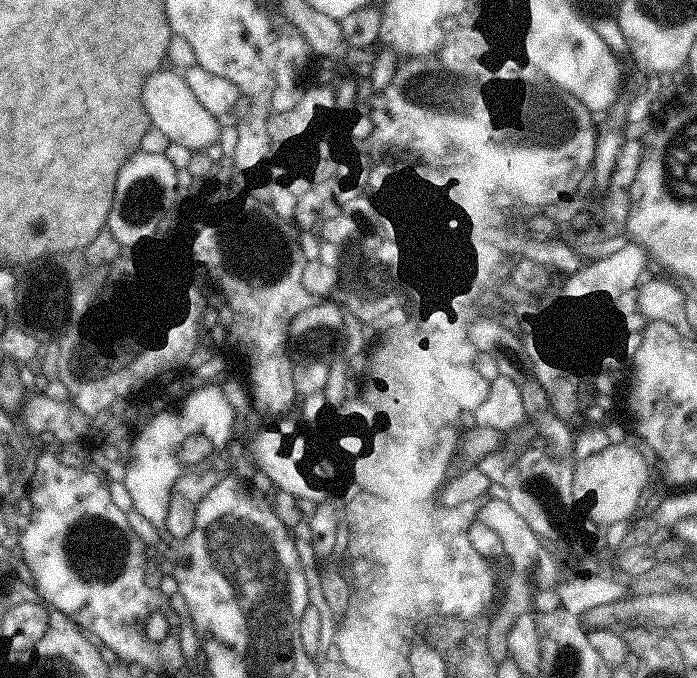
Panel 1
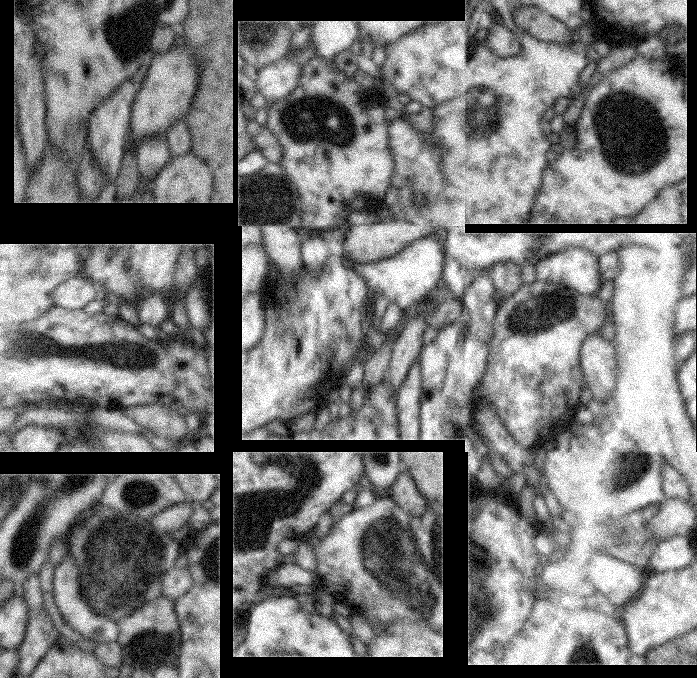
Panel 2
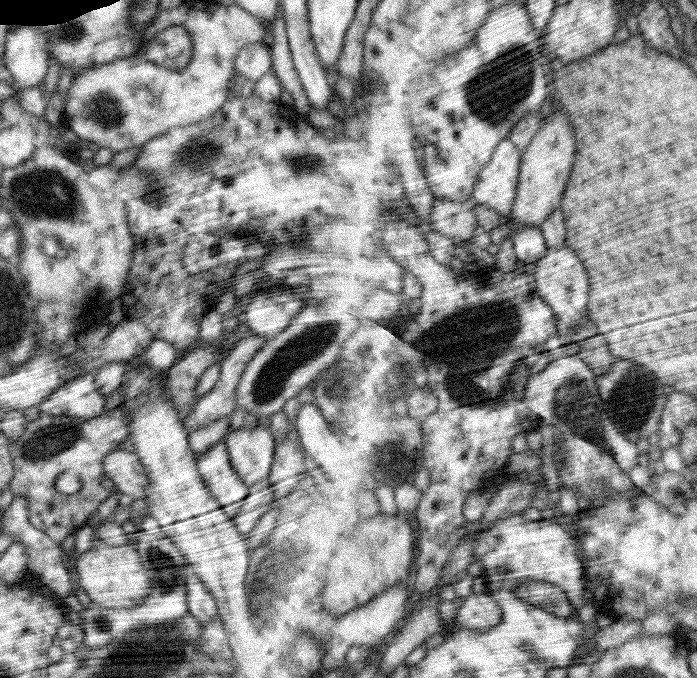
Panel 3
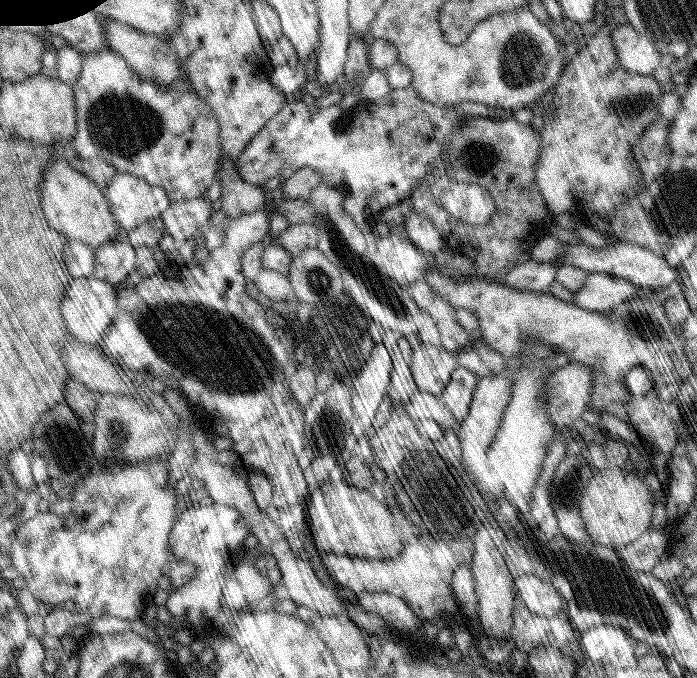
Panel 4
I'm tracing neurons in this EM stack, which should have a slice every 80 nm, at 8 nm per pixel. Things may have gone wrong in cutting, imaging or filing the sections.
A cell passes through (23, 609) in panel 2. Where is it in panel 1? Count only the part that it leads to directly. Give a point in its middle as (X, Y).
(466, 387)

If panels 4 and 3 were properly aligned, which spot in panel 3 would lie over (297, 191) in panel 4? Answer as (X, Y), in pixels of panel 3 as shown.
(340, 238)

